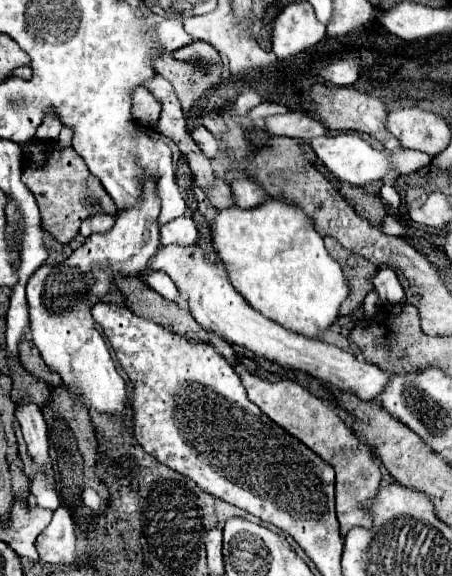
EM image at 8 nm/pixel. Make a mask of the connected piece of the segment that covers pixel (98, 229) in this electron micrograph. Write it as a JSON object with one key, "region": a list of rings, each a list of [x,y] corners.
{"region":[[[97,214],[95,218],[89,218],[87,222],[83,222],[79,234],[81,234],[83,238],[89,238],[91,234],[105,234],[105,232],[109,232],[109,230],[113,228],[113,224],[115,224],[115,218],[113,218],[113,216]]]}

